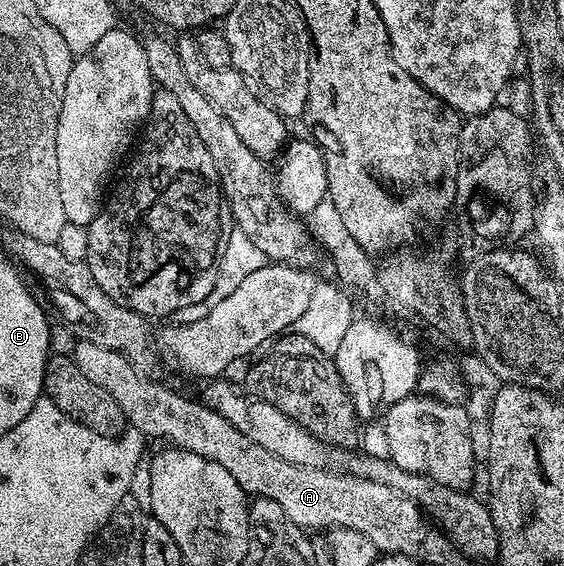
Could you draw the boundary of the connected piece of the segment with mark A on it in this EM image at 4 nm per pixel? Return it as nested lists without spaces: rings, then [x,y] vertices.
[[[81,342],[77,349],[72,349],[71,355],[73,361],[79,366],[79,370],[83,370],[83,374],[87,374],[87,378],[91,378],[91,382],[95,382],[95,386],[103,386],[103,390],[107,390],[107,394],[111,394],[111,398],[115,398],[115,402],[119,402],[119,410],[123,410],[126,421],[142,436],[146,438],[154,436],[157,440],[165,440],[161,442],[186,448],[203,458],[215,461],[218,468],[227,470],[227,474],[231,474],[231,478],[235,478],[237,487],[242,493],[250,492],[250,497],[262,496],[279,502],[279,506],[283,506],[287,518],[291,518],[291,522],[295,522],[300,528],[306,530],[313,530],[313,527],[317,527],[317,530],[321,530],[321,527],[325,527],[325,530],[332,529],[340,520],[347,518],[348,512],[353,512],[355,504],[363,504],[361,495],[365,489],[365,480],[346,478],[344,475],[334,474],[328,470],[295,466],[291,462],[283,462],[283,458],[275,458],[275,454],[271,454],[271,450],[263,450],[263,446],[252,444],[239,429],[231,426],[231,422],[227,422],[227,418],[223,418],[223,414],[219,414],[200,399],[197,399],[198,401],[188,400],[187,397],[180,396],[175,389],[148,380],[133,365],[136,363],[123,353],[110,348],[99,348],[92,342]]]

